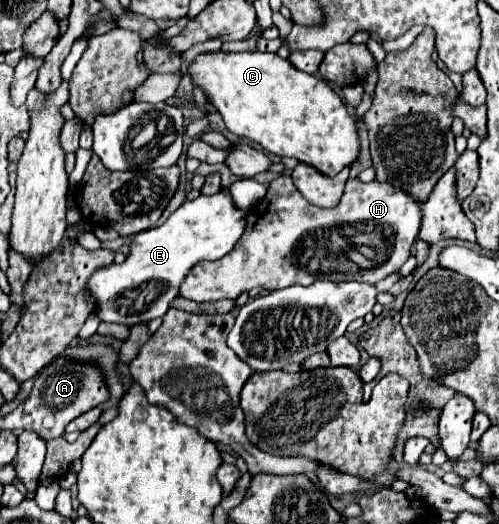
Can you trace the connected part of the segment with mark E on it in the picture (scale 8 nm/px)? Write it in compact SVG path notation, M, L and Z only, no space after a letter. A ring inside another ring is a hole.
M220 191L216 195L198 195L192 201L184 201L166 223L152 227L144 233L138 233L134 241L130 243L130 257L122 265L110 265L104 269L98 269L90 277L90 291L98 297L98 317L102 321L112 323L148 323L154 317L162 317L170 301L178 295L180 281L184 281L186 273L198 263L198 261L216 261L228 255L238 239L242 237L246 229L246 217L244 213L234 205L230 191ZM142 283L156 283L160 291L154 295L154 299L148 303L146 311L142 313L120 313L116 301L132 289L138 289Z

